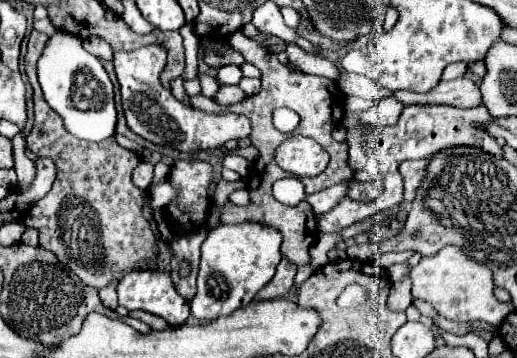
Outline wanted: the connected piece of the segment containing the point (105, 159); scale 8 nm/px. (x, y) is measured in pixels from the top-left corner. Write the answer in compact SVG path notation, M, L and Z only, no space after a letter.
M33 29L27 43L25 73L33 87L35 109L35 123L27 135L27 149L37 157L53 159L57 179L51 191L31 207L25 223L27 227L39 229L39 245L43 245L43 249L53 251L83 283L101 289L119 281L133 265L159 253L151 223L143 217L147 191L133 185L131 179L141 157L135 151L123 149L115 137L105 139L103 143L87 143L65 131L59 115L47 107L37 81L37 61L47 41L49 37L45 33Z

